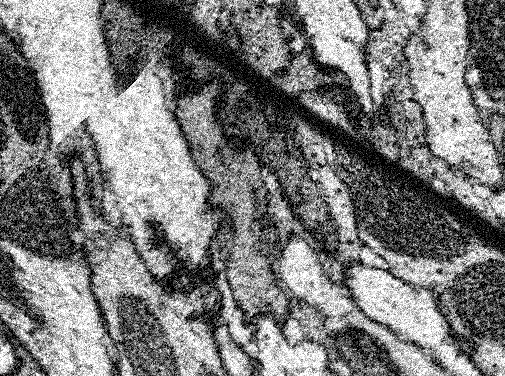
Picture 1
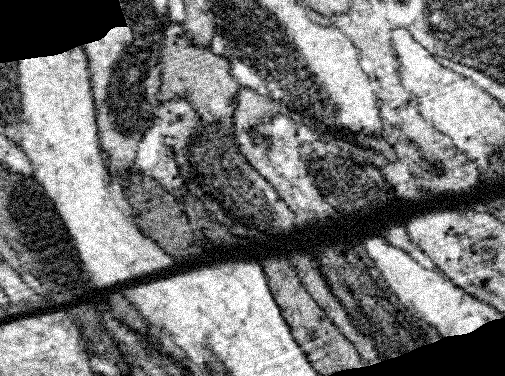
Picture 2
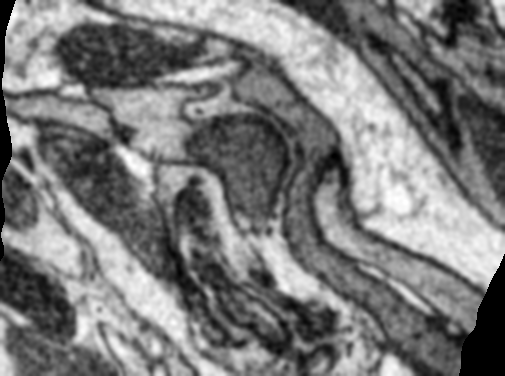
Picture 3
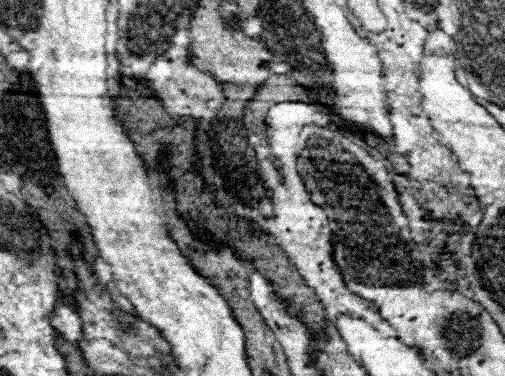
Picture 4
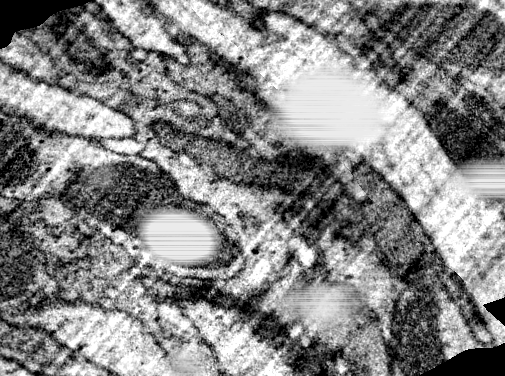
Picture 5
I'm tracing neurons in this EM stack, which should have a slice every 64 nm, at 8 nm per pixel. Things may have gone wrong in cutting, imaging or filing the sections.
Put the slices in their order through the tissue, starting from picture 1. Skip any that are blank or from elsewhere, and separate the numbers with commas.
1, 5, 4, 2, 3

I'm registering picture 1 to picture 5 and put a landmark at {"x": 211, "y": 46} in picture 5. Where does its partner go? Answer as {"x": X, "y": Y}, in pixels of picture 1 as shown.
{"x": 238, "y": 329}

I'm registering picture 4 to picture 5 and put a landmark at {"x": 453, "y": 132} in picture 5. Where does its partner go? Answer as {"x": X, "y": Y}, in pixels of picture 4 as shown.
{"x": 33, "y": 138}

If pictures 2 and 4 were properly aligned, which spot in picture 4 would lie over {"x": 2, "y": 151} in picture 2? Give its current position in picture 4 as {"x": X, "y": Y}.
{"x": 12, "y": 59}

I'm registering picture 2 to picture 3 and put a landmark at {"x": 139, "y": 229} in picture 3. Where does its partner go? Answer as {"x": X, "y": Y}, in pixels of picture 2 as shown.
{"x": 310, "y": 93}

